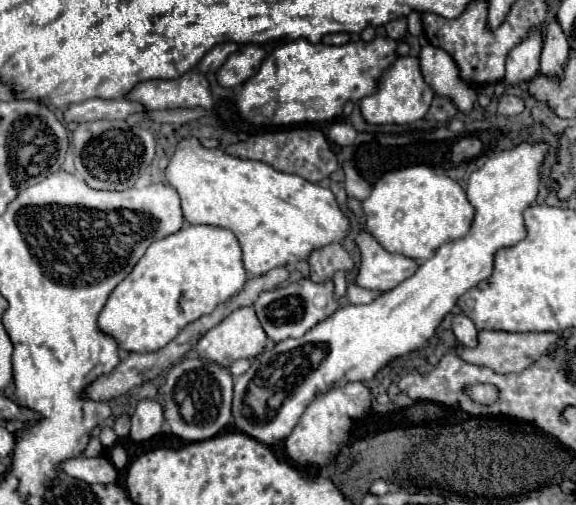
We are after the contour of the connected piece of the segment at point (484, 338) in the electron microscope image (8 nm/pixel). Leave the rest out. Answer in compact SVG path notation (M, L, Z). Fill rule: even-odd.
M478 331L478 345L476 347L464 347L456 345L454 353L472 365L484 365L490 367L496 373L518 373L526 367L530 367L540 355L548 353L548 347L558 339L556 333L506 333L506 331Z

